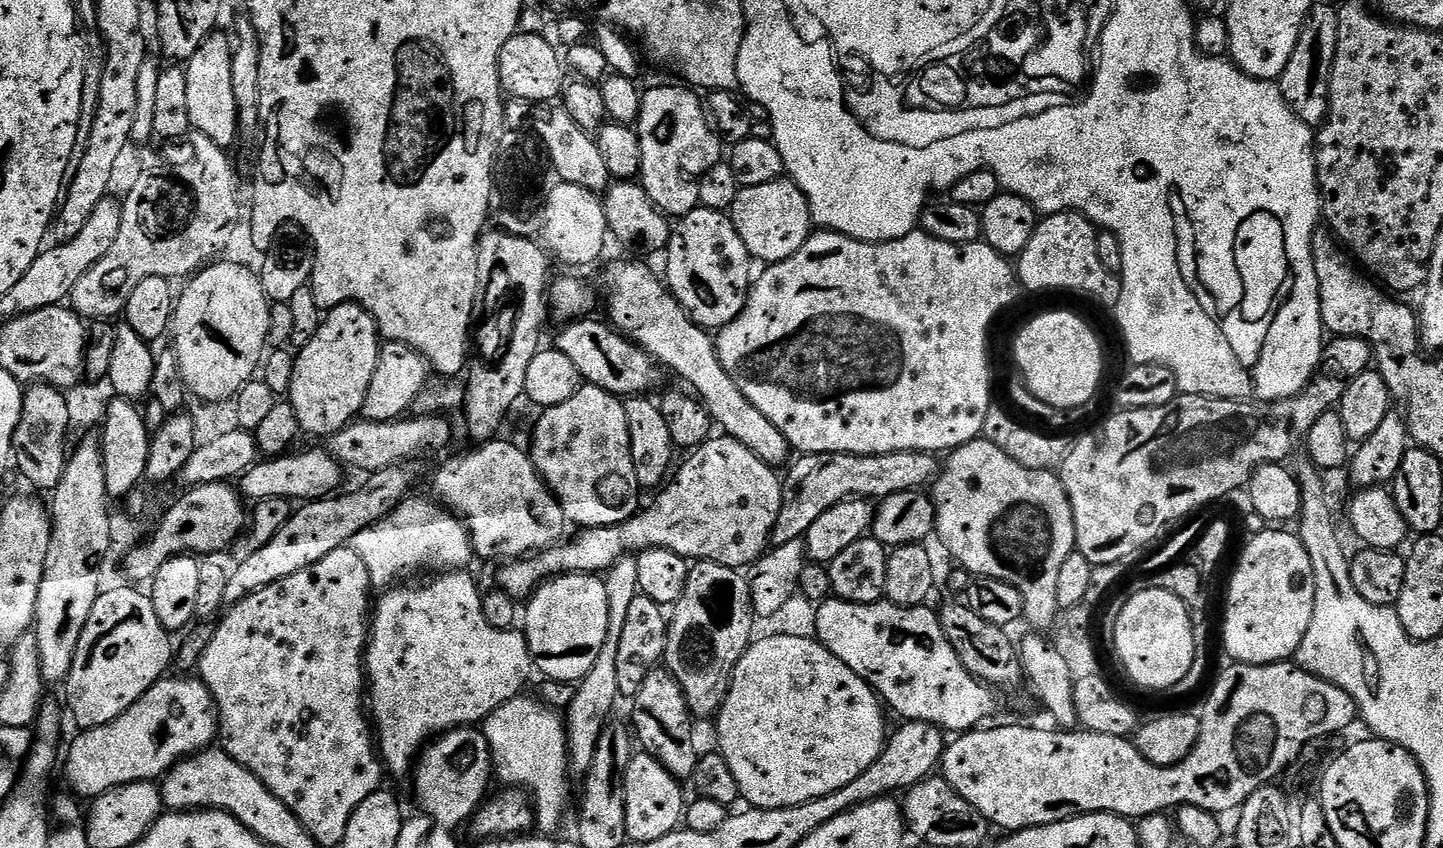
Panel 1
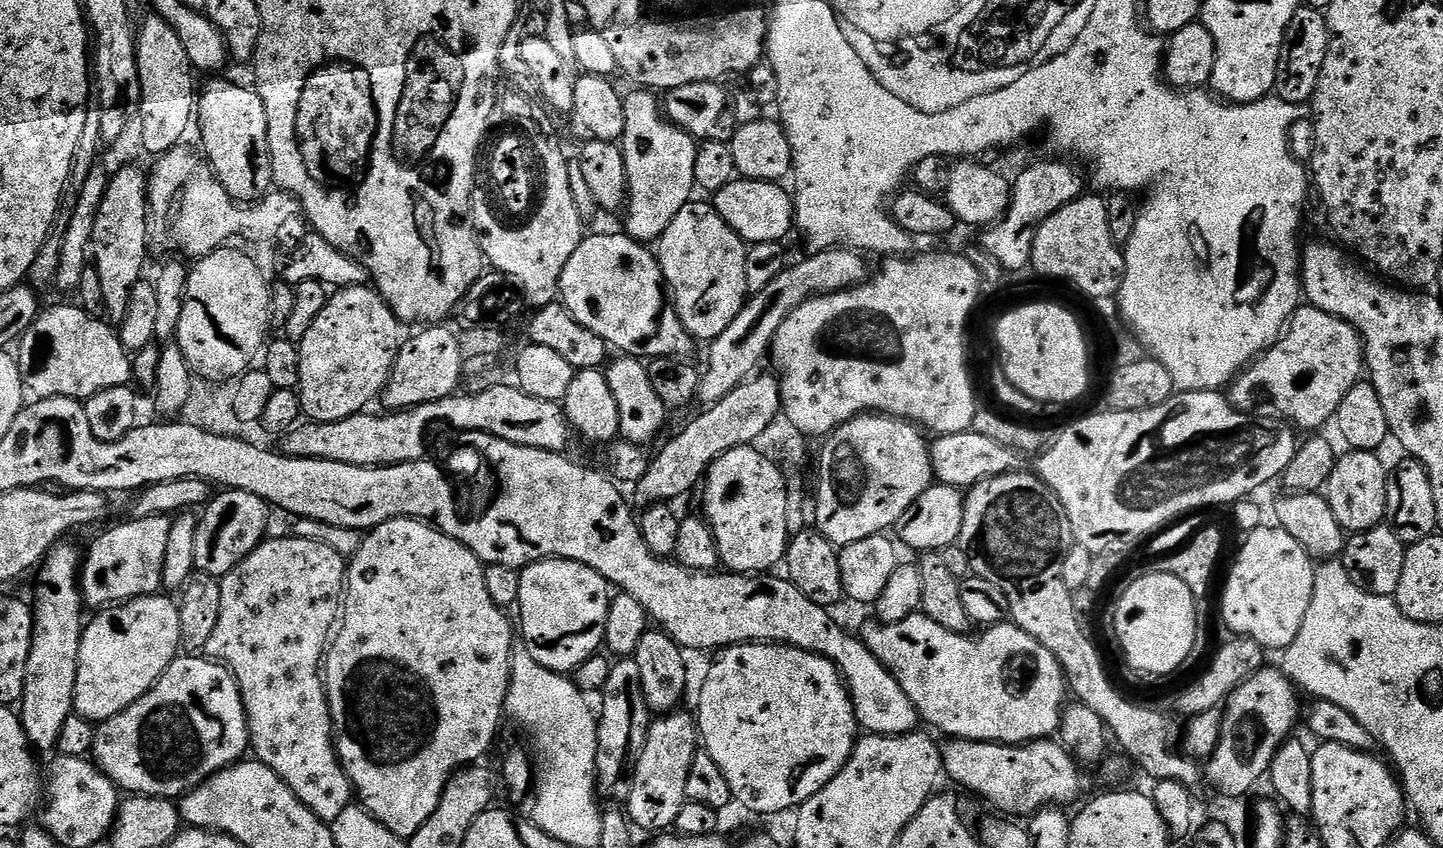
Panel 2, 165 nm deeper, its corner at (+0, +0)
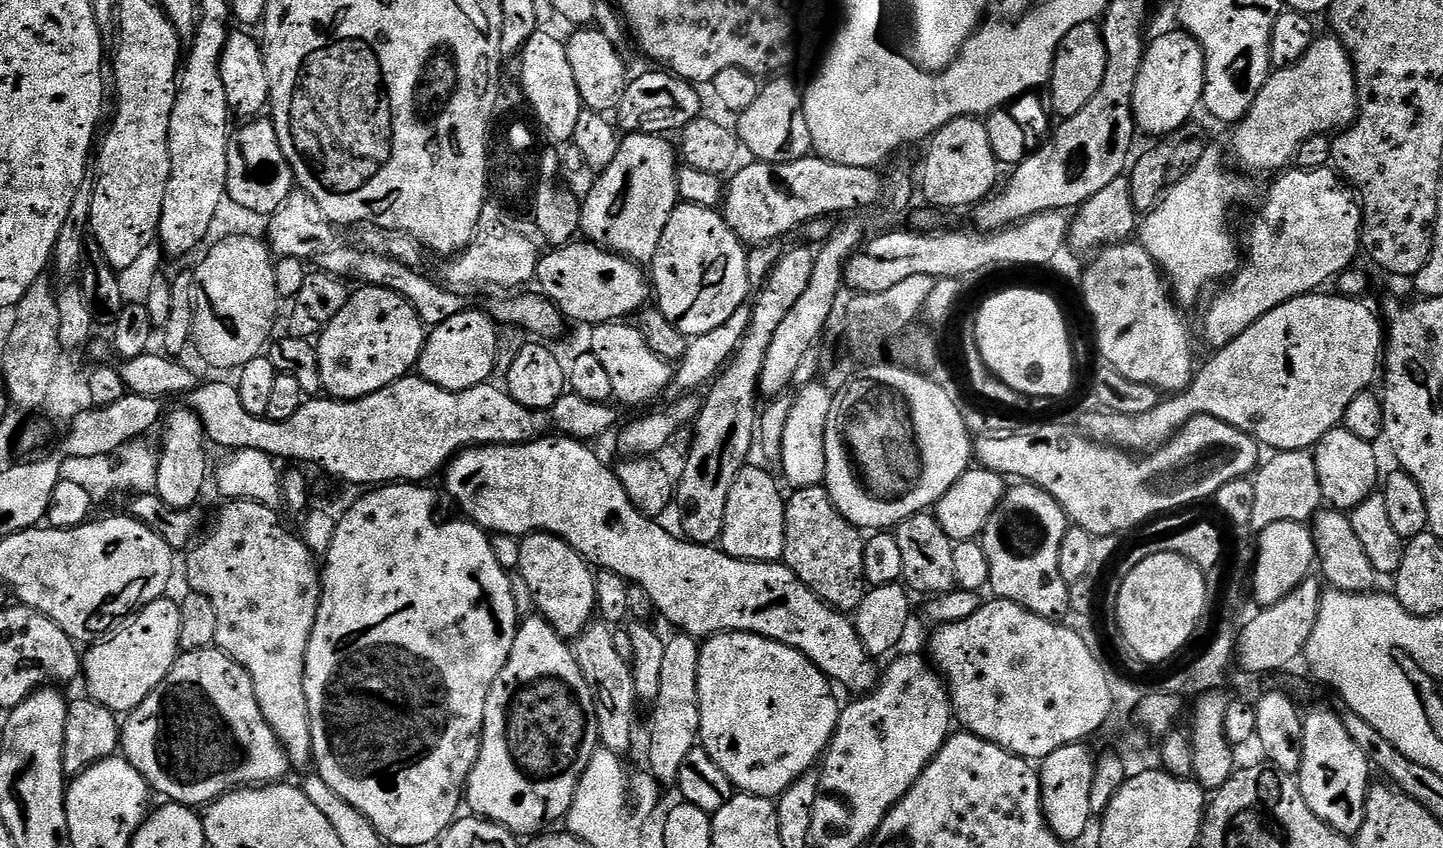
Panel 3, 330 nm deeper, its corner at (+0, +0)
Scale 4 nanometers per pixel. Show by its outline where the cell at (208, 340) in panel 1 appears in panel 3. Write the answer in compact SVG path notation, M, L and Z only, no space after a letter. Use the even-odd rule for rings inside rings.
M228 236L225 240L220 240L204 256L204 261L197 268L194 268L196 277L196 321L192 327L194 333L195 351L202 357L206 358L208 364L213 364L218 370L224 368L233 368L239 370L244 367L246 362L250 362L255 356L261 355L265 351L266 345L273 339L272 323L276 320L276 304L278 297L276 287L274 286L274 256L270 251L267 243L263 239L255 240L252 236Z

